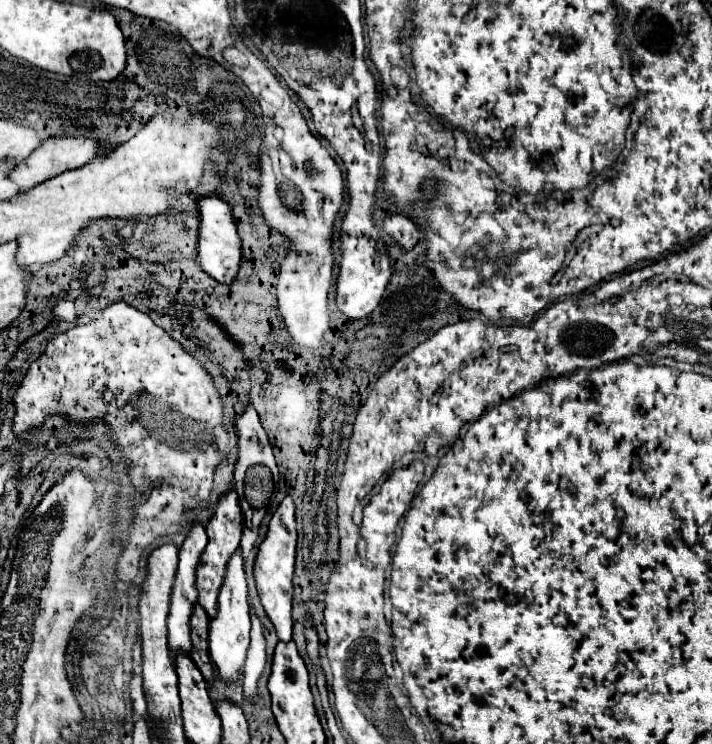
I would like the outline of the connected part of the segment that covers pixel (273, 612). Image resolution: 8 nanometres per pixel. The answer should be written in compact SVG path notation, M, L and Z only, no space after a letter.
M284 497L280 507L270 519L268 525L268 535L260 543L258 557L254 563L254 577L256 577L256 587L260 593L260 601L264 605L266 615L276 627L278 639L288 643L292 639L292 577L294 577L294 559L296 559L296 505L292 497Z

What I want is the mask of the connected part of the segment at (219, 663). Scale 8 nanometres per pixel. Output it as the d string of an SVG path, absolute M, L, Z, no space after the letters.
M238 549L228 563L224 585L218 595L218 615L210 621L210 631L208 631L210 657L218 669L220 679L226 685L238 683L242 675L242 665L246 661L246 651L250 647L250 613L248 613L246 595L248 595L248 587L246 587L246 577L242 569L242 555Z

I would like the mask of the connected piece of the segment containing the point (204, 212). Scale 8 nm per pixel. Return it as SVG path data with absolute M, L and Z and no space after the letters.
M204 197L198 203L200 209L200 239L198 253L202 259L202 269L222 285L236 281L240 263L242 263L242 239L238 235L238 223L232 213L232 207L218 197Z

